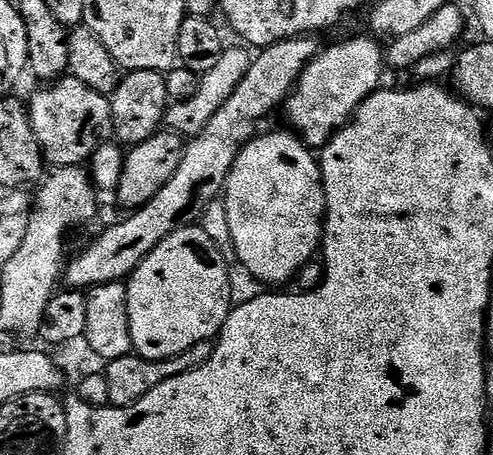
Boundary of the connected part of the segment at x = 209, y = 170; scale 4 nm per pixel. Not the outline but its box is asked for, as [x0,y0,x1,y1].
[62,36,322,292]

